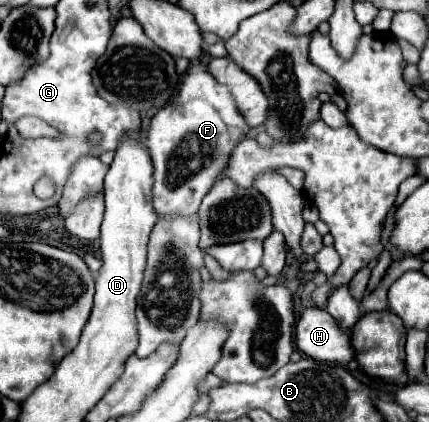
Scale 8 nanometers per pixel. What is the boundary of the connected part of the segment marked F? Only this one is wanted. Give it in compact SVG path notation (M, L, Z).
M205 66L189 68L173 102L161 108L149 126L147 148L153 162L153 208L157 216L193 216L203 196L217 182L233 146L247 132L249 126L237 114L229 90L211 78Z

